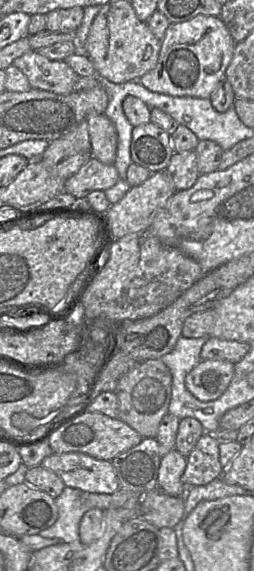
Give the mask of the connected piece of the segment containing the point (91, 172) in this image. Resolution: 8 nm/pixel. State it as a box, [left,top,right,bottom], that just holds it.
[64,157,120,198]

